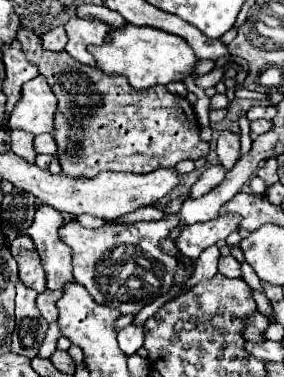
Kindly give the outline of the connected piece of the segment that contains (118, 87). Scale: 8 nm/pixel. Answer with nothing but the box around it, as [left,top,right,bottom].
[17,28,209,176]

